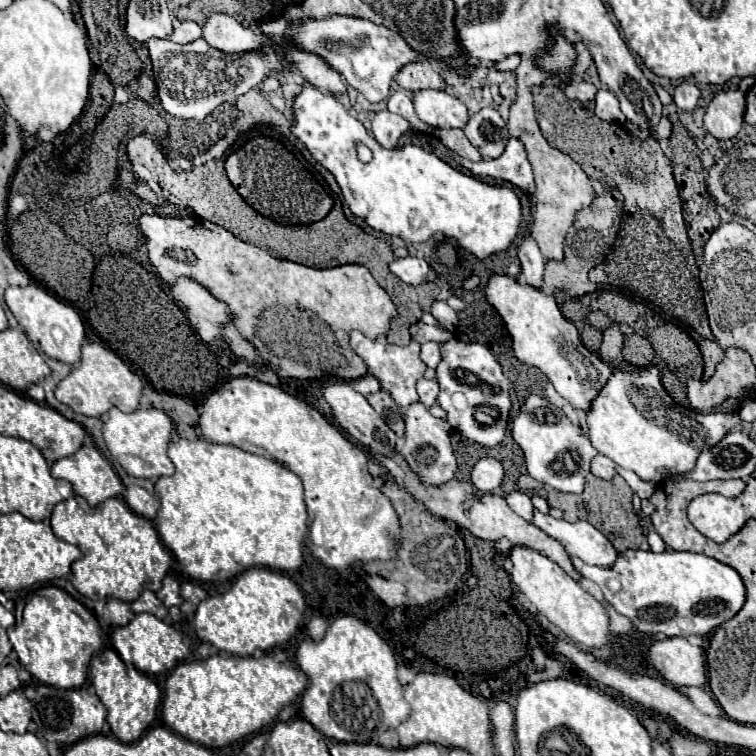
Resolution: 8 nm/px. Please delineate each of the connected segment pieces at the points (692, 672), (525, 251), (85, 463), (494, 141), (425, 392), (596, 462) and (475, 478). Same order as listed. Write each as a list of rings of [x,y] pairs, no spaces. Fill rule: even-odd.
[[[686,638],[658,640],[650,648],[654,668],[672,686],[704,686],[708,682],[704,648],[692,646]]]
[[[526,236],[524,242],[520,244],[518,256],[522,262],[522,282],[530,284],[534,288],[542,288],[544,286],[544,280],[542,280],[544,258],[542,258],[538,246],[534,244],[534,240],[530,236]]]
[[[88,442],[76,454],[56,460],[50,468],[54,478],[64,478],[72,484],[74,492],[90,506],[108,498],[120,496],[124,486],[110,462]]]
[[[492,106],[482,108],[478,114],[470,116],[464,132],[466,138],[480,150],[484,158],[498,158],[506,148],[504,144],[504,134],[508,134],[506,122],[502,120],[500,112]]]
[[[420,380],[418,382],[418,394],[420,394],[420,402],[424,404],[424,406],[432,406],[432,404],[436,404],[436,398],[438,398],[438,392],[440,392],[440,388],[438,388],[438,382],[436,380]]]
[[[598,454],[592,460],[592,474],[602,478],[602,480],[612,480],[616,476],[616,464],[614,464],[614,460]]]
[[[484,458],[472,470],[472,484],[478,494],[488,494],[500,486],[502,476],[504,476],[502,464],[494,458]]]

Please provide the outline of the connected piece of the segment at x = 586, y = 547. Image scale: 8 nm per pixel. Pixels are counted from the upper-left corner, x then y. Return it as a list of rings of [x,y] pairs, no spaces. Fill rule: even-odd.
[[[534,510],[534,524],[542,528],[548,536],[558,540],[568,554],[578,556],[586,564],[610,568],[610,564],[614,564],[618,556],[610,540],[590,522],[570,524],[566,520],[556,520],[552,516],[544,516],[538,510]]]

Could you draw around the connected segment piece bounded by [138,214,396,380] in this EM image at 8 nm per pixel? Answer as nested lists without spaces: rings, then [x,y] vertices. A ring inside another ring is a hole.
[[[142,214],[138,216],[138,230],[144,236],[150,262],[156,266],[162,280],[170,282],[176,276],[190,276],[204,284],[218,300],[230,306],[230,312],[242,336],[248,338],[256,346],[260,356],[270,364],[270,368],[284,378],[308,380],[332,376],[342,380],[356,380],[366,376],[366,364],[350,348],[348,332],[360,330],[368,338],[384,338],[390,330],[390,318],[396,316],[394,302],[364,266],[344,264],[328,270],[308,268],[304,264],[274,258],[270,252],[238,240],[222,226],[194,216],[170,218],[158,214]],[[230,264],[234,268],[234,274],[228,272]]]

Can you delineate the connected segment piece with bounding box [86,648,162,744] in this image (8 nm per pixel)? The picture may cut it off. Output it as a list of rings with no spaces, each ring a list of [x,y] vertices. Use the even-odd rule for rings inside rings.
[[[104,648],[94,654],[90,662],[90,680],[91,686],[86,690],[88,694],[98,694],[98,698],[106,706],[106,720],[114,736],[124,744],[138,740],[156,718],[156,710],[162,700],[162,691],[157,683],[144,672],[138,672],[134,666],[124,664],[124,660],[112,648]]]

